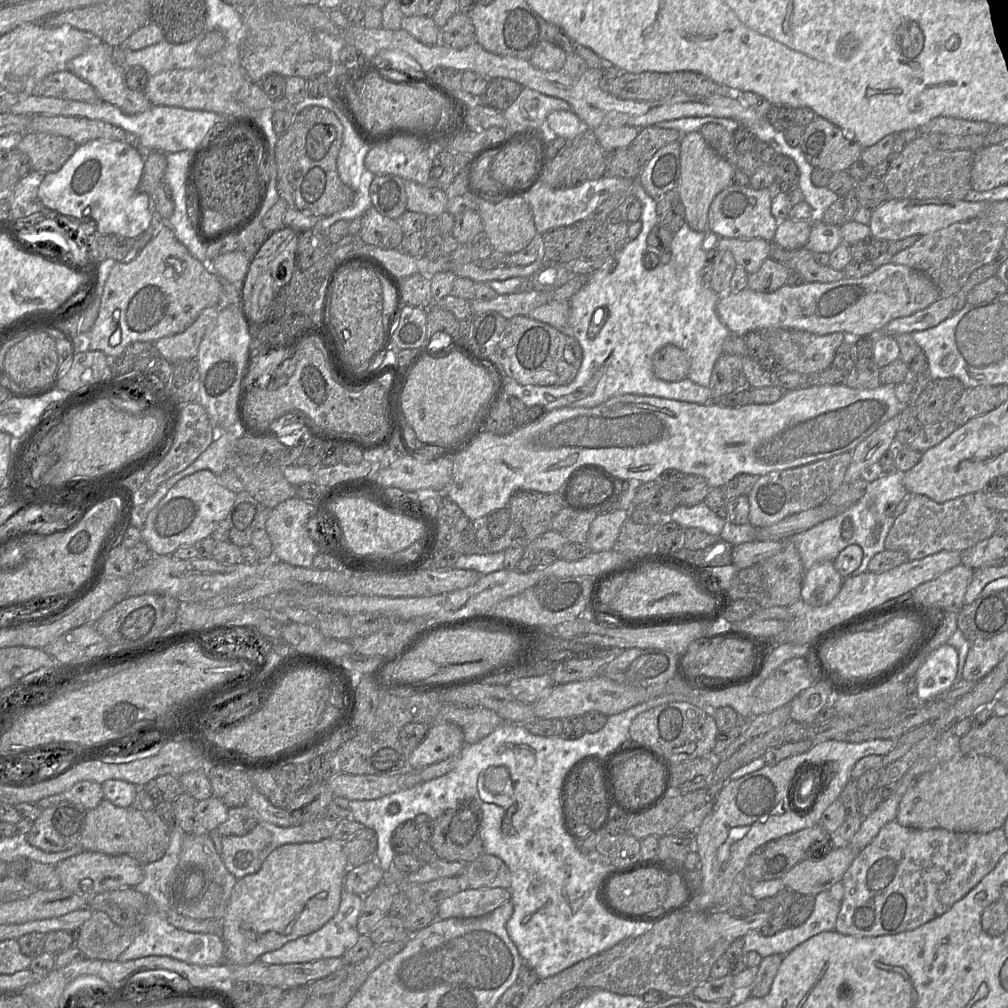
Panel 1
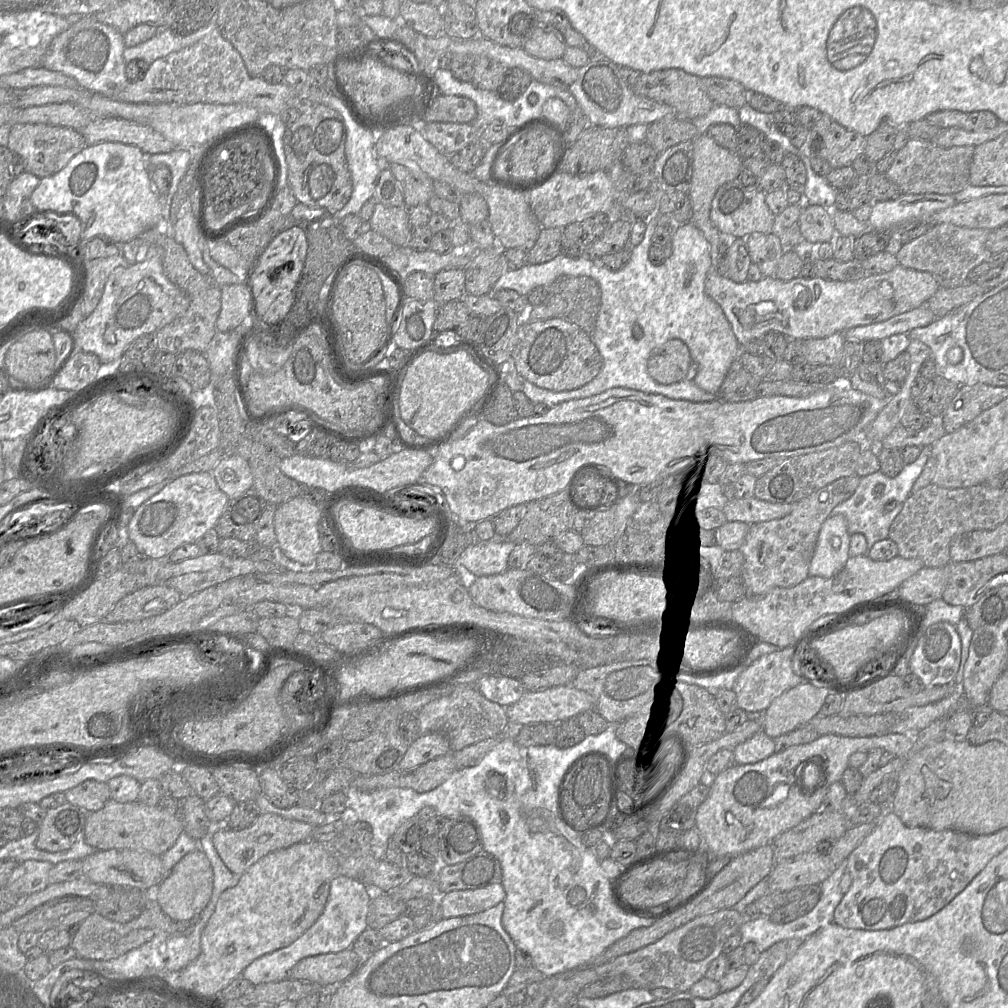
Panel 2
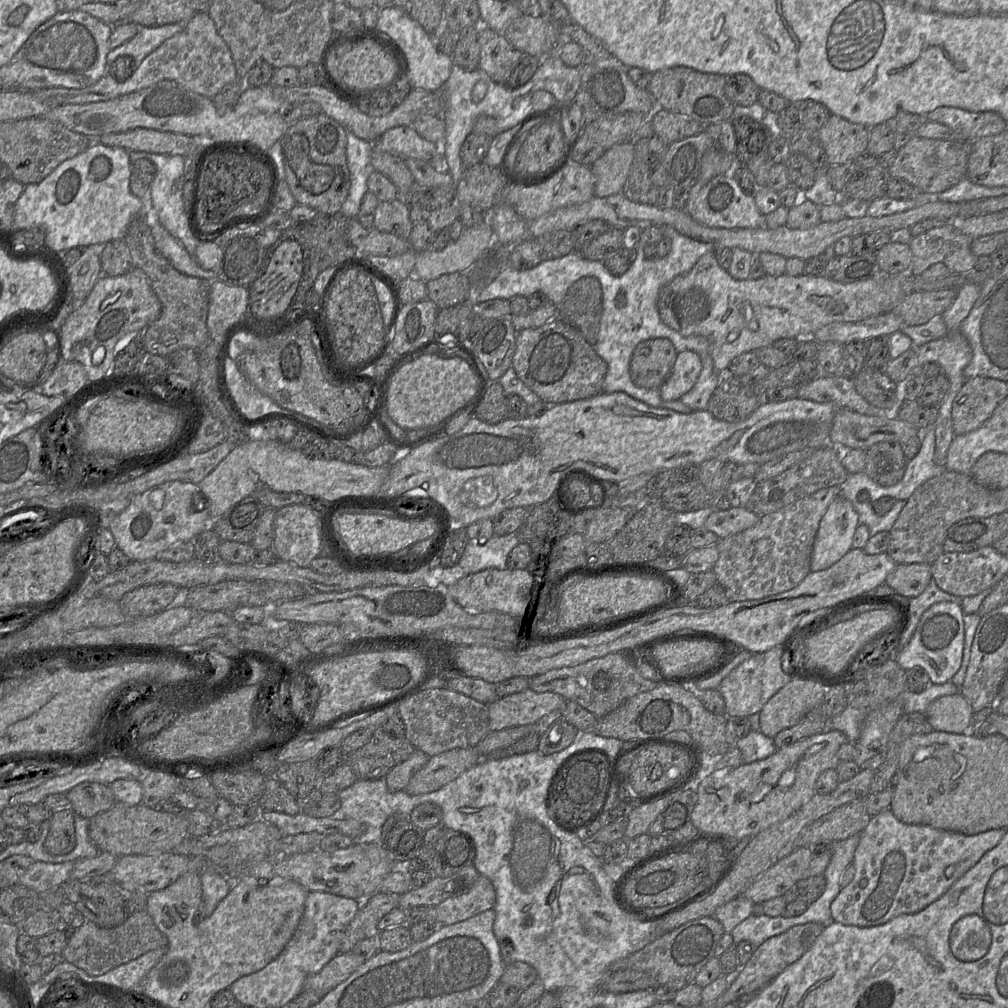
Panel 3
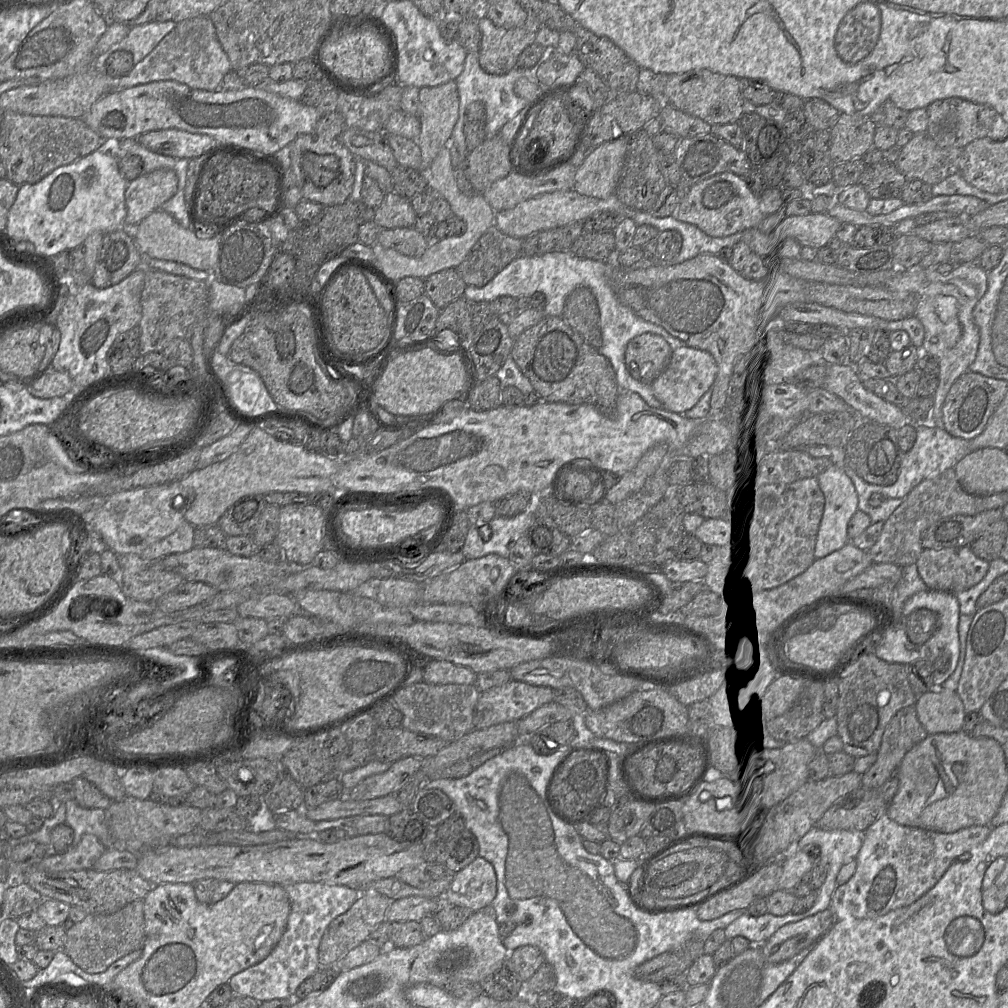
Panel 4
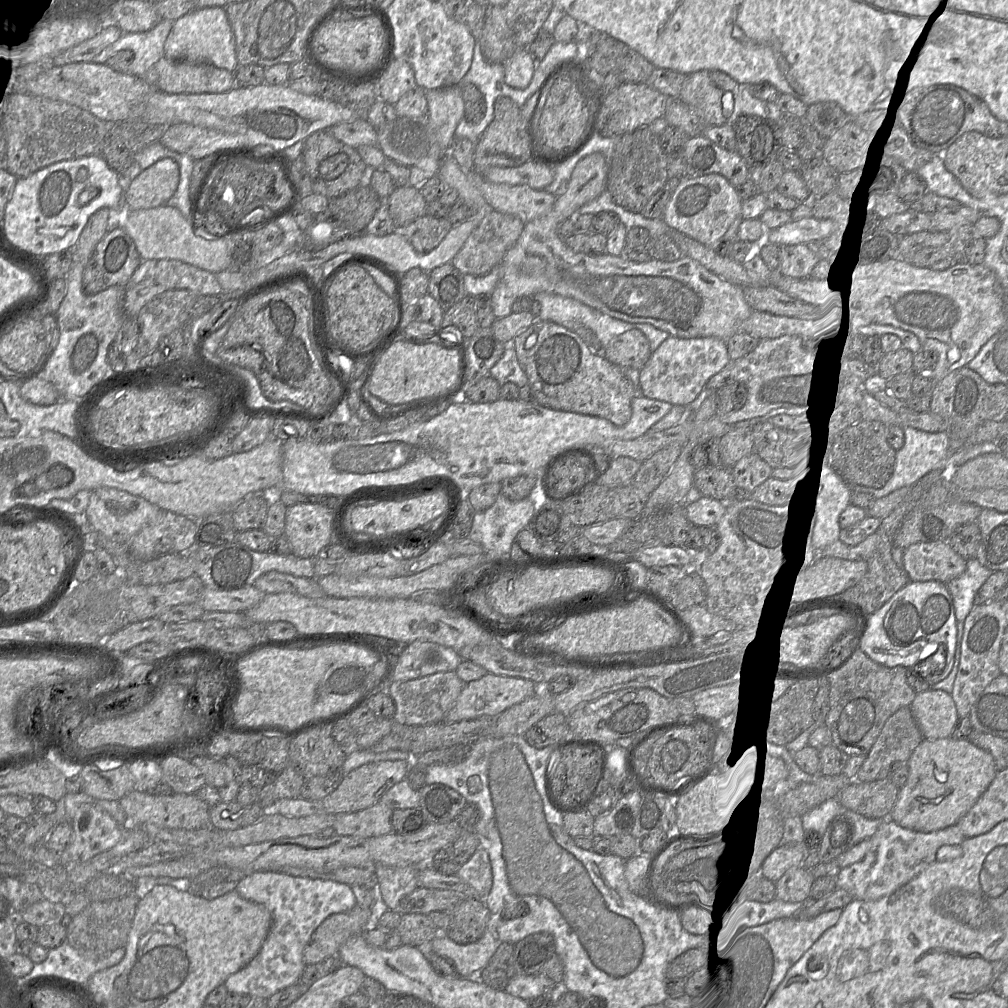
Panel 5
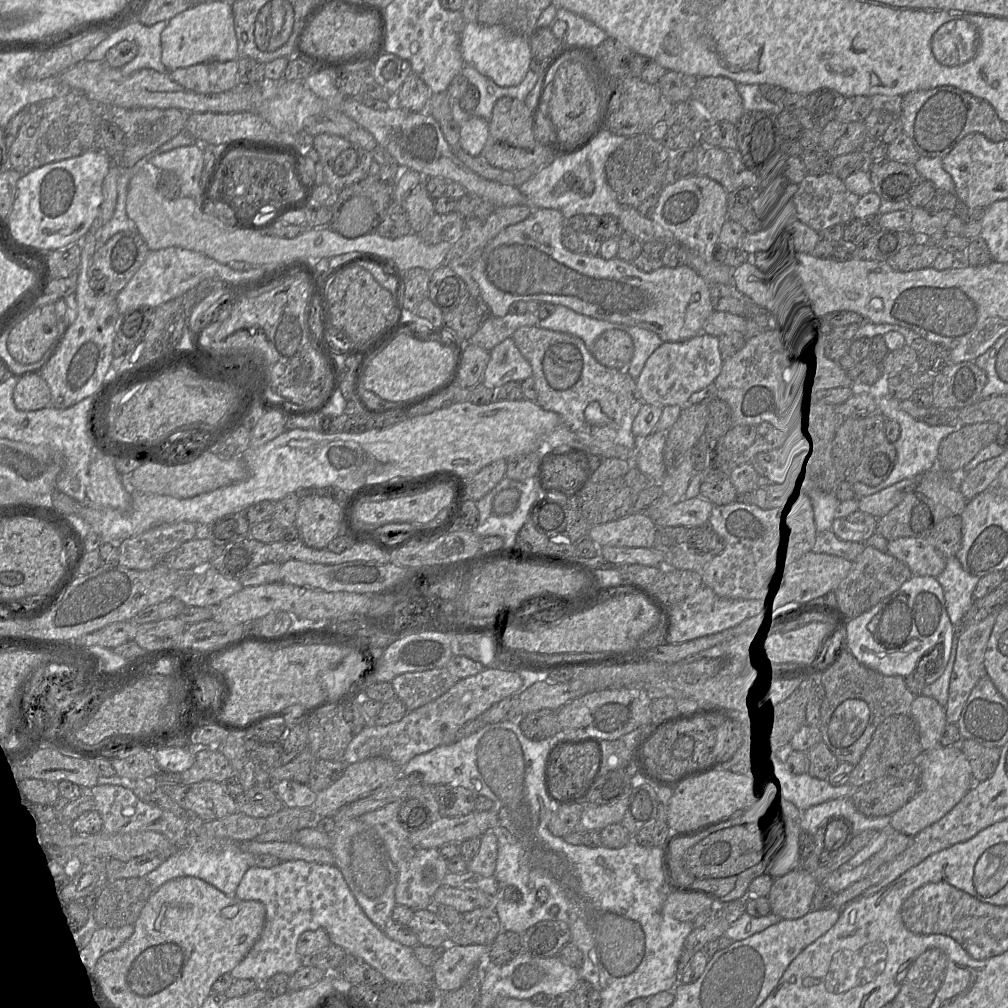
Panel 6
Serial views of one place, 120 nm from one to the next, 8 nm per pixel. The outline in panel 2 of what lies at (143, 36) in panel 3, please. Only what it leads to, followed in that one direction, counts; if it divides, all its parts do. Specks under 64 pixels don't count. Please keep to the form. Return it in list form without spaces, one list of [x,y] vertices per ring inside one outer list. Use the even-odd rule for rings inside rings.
[[[213,14],[208,24],[187,36],[174,34],[167,28],[158,29],[154,37],[134,47],[126,47],[123,51],[124,60],[143,60],[151,65],[155,60],[172,52],[180,51],[194,45],[199,40],[217,30],[217,14]]]

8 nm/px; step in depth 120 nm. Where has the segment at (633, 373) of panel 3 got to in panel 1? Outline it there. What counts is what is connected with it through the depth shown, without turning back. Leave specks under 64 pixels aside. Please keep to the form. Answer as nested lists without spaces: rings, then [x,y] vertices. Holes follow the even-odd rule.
[[[666,345],[653,357],[653,372],[665,382],[680,382],[688,378],[690,359],[688,354],[675,345]]]

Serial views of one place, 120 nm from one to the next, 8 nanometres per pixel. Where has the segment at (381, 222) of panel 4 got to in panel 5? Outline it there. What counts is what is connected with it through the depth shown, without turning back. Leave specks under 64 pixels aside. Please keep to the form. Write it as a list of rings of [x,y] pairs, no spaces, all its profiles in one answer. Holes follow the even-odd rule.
[[[414,185],[397,187],[387,199],[396,227],[403,227],[426,215],[428,204],[419,188]]]

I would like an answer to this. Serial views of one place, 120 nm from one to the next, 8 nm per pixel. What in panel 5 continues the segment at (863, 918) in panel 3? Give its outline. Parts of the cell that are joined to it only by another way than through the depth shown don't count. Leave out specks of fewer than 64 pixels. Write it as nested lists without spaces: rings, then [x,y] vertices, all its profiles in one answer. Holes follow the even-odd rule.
[[[890,818],[883,819],[876,833],[870,838],[872,846],[865,857],[840,870],[837,889],[844,889],[853,900],[878,900],[907,884],[937,860],[938,850],[945,845],[960,845],[966,839],[954,824],[932,832],[918,832],[898,825]]]

